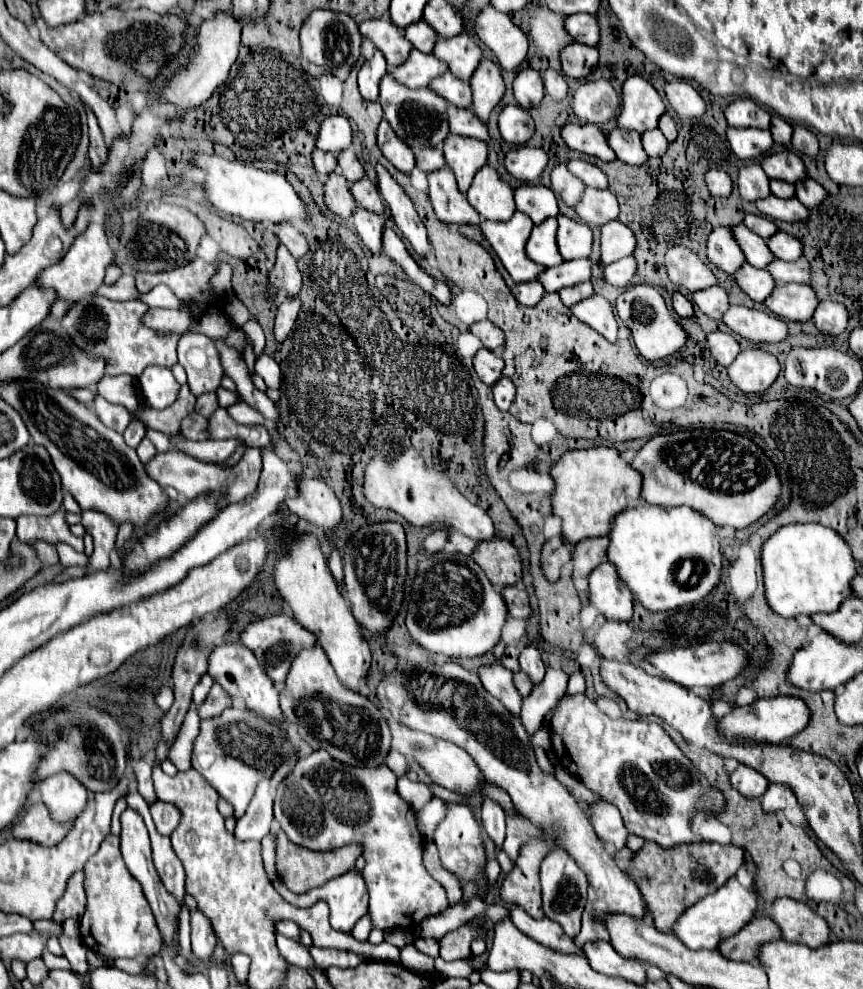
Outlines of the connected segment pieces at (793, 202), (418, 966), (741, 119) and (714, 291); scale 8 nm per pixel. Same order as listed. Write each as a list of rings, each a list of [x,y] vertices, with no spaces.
[[[771,195],[767,199],[755,201],[755,205],[765,217],[769,217],[773,221],[805,221],[807,213],[809,213],[809,209],[797,197],[779,199],[779,197]]]
[[[405,945],[401,949],[401,964],[413,971],[421,971],[421,973],[433,969],[433,959],[417,951],[413,945]]]
[[[737,99],[725,111],[727,123],[733,127],[757,127],[767,129],[771,125],[771,115],[757,105],[753,99]]]
[[[715,285],[709,289],[701,289],[693,293],[693,303],[699,305],[703,313],[707,313],[711,319],[721,319],[723,313],[729,309],[729,299],[723,287]]]

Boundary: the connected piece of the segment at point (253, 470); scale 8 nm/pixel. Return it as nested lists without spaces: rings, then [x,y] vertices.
[[[269,443],[267,447],[257,447],[257,449],[247,449],[245,455],[241,457],[241,461],[231,467],[231,469],[219,469],[217,465],[213,463],[201,463],[201,461],[195,461],[195,457],[187,457],[185,453],[175,453],[175,449],[169,449],[165,453],[157,453],[153,459],[149,459],[145,463],[145,469],[147,469],[147,475],[157,481],[163,489],[165,487],[175,487],[181,495],[185,495],[187,499],[193,499],[205,491],[223,491],[223,493],[229,493],[227,495],[227,501],[221,503],[221,505],[229,505],[229,503],[235,503],[235,501],[241,501],[245,495],[251,495],[257,487],[257,481],[259,481],[259,473],[261,473],[261,459],[263,459],[263,451],[275,451],[275,443]]]

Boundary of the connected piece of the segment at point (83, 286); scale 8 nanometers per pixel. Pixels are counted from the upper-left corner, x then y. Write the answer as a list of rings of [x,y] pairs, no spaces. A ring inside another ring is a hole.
[[[93,221],[89,223],[87,231],[81,233],[75,243],[71,245],[71,249],[67,251],[67,255],[47,267],[41,275],[39,275],[39,281],[37,285],[43,285],[43,287],[53,287],[59,295],[59,299],[71,299],[71,301],[79,301],[83,299],[85,295],[91,295],[95,293],[101,285],[103,285],[103,277],[105,277],[105,269],[113,263],[113,257],[115,257],[115,249],[109,241],[109,233],[105,229],[103,223],[99,221]]]

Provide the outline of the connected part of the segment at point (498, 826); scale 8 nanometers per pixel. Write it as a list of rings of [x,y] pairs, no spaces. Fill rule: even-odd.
[[[487,797],[483,801],[481,815],[483,815],[483,827],[485,827],[487,835],[493,839],[493,843],[497,847],[501,847],[501,843],[505,839],[505,813],[503,813],[503,807],[497,801]]]

